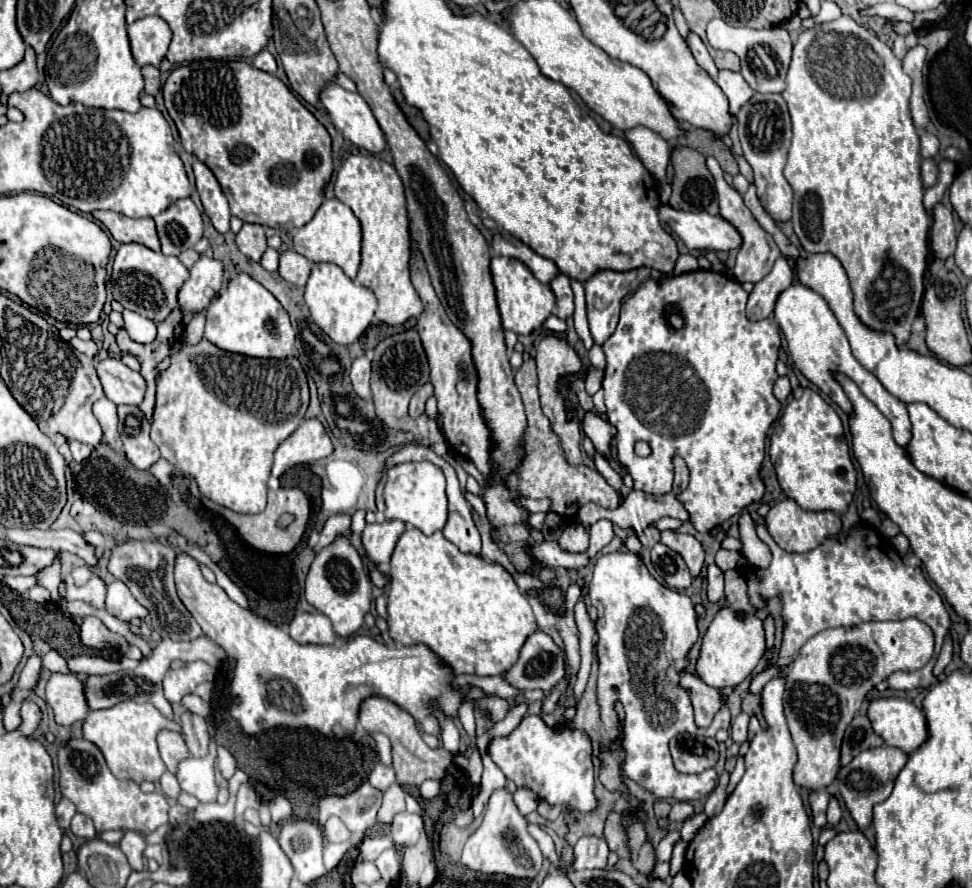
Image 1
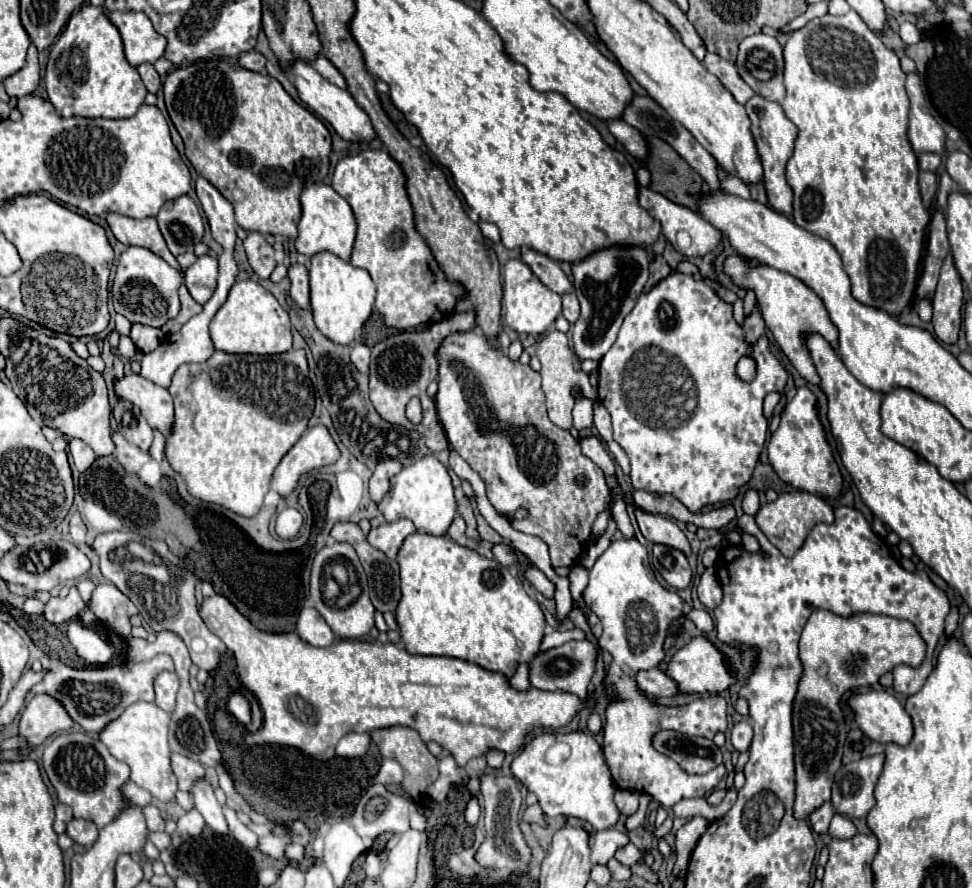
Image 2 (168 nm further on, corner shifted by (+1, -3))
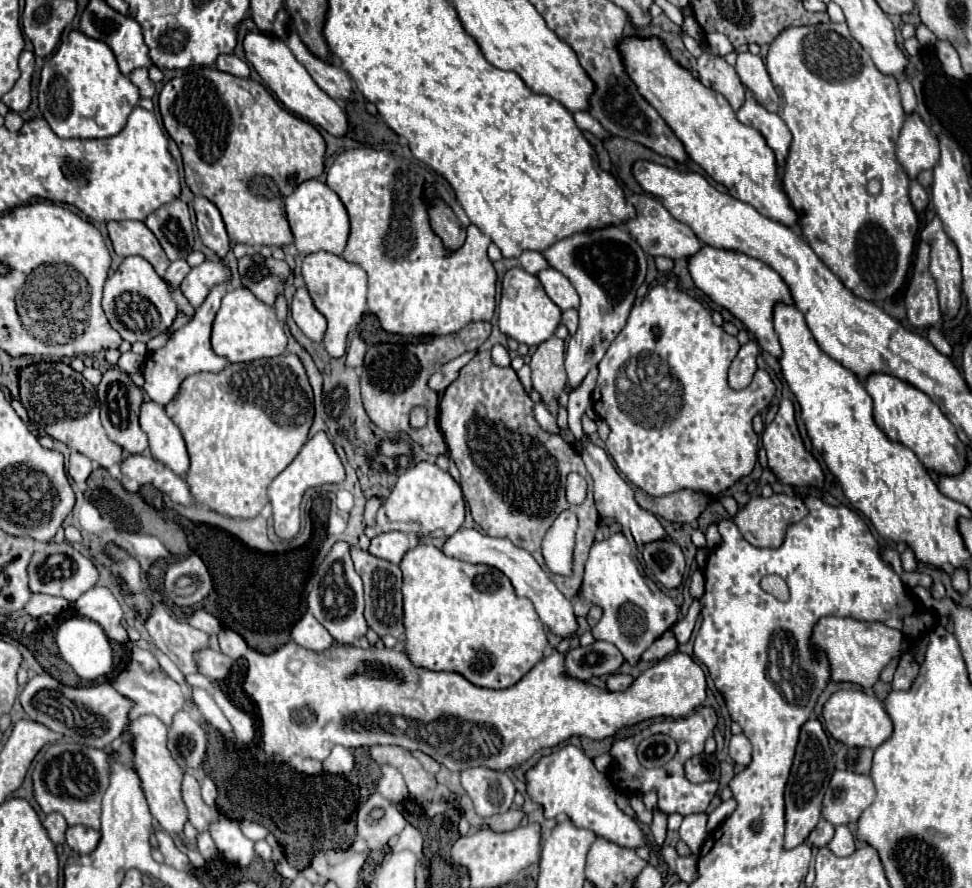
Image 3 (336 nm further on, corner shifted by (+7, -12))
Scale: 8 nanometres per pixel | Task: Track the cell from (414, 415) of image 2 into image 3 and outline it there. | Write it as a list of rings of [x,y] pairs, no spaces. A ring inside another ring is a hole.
[[[414,407],[410,411],[410,427],[420,429],[426,425],[426,409],[424,407]]]

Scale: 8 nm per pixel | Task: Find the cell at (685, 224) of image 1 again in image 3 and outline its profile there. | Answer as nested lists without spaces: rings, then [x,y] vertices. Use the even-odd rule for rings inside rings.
[[[632,195],[630,203],[636,207],[636,219],[628,221],[626,229],[634,235],[638,245],[648,255],[654,255],[654,257],[662,255],[662,257],[670,257],[670,259],[688,259],[694,253],[698,253],[698,249],[702,249],[702,243],[694,235],[694,231],[688,225],[676,221],[660,201],[652,199],[648,195]]]

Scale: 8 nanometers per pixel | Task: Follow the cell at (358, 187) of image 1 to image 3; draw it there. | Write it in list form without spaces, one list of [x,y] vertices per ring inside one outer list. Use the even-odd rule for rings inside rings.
[[[352,149],[336,157],[328,171],[328,187],[340,197],[350,215],[350,239],[344,259],[360,265],[368,275],[368,309],[380,319],[388,333],[430,337],[448,335],[462,329],[470,321],[490,321],[494,313],[496,271],[486,255],[492,243],[478,227],[468,227],[468,237],[458,253],[448,253],[428,223],[428,205],[422,199],[424,175],[396,161],[388,151]]]

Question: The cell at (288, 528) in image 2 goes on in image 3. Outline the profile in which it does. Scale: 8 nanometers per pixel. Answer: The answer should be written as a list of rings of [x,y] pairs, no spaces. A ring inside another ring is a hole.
[[[318,431],[312,439],[306,441],[302,451],[296,455],[296,459],[270,483],[268,487],[268,499],[272,503],[274,511],[274,531],[278,539],[294,539],[296,533],[300,531],[300,499],[306,489],[324,485],[324,483],[340,483],[344,479],[344,467],[328,441],[324,431]]]

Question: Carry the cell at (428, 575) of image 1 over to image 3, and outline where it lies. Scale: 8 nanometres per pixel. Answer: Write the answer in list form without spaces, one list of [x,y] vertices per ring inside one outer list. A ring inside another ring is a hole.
[[[426,543],[406,551],[400,561],[400,569],[404,575],[402,595],[406,651],[414,665],[432,671],[460,673],[478,687],[504,689],[518,683],[542,659],[548,645],[544,625],[538,621],[534,605],[514,593],[510,579],[502,571],[488,565],[470,565],[466,561],[458,561],[456,557],[446,557],[438,547]]]

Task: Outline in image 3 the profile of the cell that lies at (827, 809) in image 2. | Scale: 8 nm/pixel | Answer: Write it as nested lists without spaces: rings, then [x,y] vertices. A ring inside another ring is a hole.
[[[820,819],[818,825],[812,829],[812,833],[808,835],[808,843],[814,847],[824,847],[832,837],[834,837],[834,825],[828,823],[826,819]]]

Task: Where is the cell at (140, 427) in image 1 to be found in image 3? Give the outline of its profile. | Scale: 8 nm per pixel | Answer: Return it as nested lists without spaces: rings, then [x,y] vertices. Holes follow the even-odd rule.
[[[108,369],[102,375],[102,381],[98,385],[98,403],[100,403],[100,417],[102,427],[106,429],[108,437],[118,443],[128,453],[142,453],[148,447],[148,437],[138,425],[138,413],[142,403],[142,389],[136,387],[130,377],[120,369]]]

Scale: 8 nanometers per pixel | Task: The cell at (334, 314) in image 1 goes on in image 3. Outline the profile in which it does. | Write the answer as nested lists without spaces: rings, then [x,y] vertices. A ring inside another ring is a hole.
[[[318,251],[304,257],[302,263],[302,277],[314,301],[314,307],[326,317],[326,333],[324,333],[324,347],[332,357],[344,357],[346,353],[346,337],[352,327],[356,327],[366,311],[368,278],[364,269],[354,263],[344,261],[326,251]]]

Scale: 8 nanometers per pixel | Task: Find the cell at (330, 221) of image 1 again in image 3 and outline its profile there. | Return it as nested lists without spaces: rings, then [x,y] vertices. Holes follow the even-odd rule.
[[[318,179],[304,181],[300,187],[296,187],[296,191],[290,197],[286,197],[286,215],[298,253],[310,255],[318,251],[328,251],[334,255],[342,255],[348,241],[350,223],[342,201],[328,185],[324,185]]]

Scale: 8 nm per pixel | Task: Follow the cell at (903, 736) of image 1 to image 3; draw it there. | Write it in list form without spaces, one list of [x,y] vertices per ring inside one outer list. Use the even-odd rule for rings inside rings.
[[[836,691],[828,699],[828,703],[824,705],[824,723],[826,723],[826,731],[848,747],[876,749],[878,745],[882,745],[882,741],[886,741],[886,737],[890,737],[890,717],[886,717],[886,709],[882,705],[882,701],[876,699],[876,697],[870,697],[862,691]]]

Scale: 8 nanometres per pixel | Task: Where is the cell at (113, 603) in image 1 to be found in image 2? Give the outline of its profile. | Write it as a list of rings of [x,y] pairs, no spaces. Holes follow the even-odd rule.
[[[98,584],[92,592],[92,598],[88,602],[88,608],[96,614],[98,620],[102,620],[106,626],[110,626],[118,636],[128,636],[132,630],[130,618],[138,614],[138,608],[132,604],[128,596],[124,596],[114,584]]]

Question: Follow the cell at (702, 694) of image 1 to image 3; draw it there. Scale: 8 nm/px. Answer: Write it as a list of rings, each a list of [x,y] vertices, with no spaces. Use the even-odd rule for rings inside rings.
[[[614,673],[606,679],[606,685],[610,691],[622,691],[622,689],[628,689],[630,685],[634,683],[634,679],[630,675],[620,675],[620,673]]]

